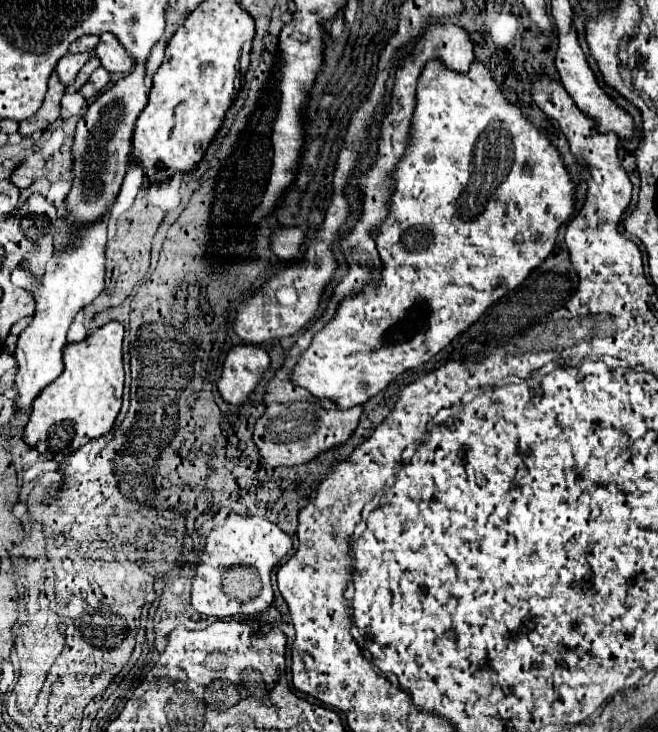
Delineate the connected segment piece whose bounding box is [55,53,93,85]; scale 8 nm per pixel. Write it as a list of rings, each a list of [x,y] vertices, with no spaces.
[[[77,53],[77,55],[65,55],[59,63],[57,63],[57,67],[55,67],[55,73],[57,73],[57,77],[59,77],[59,81],[63,83],[63,85],[69,85],[73,79],[75,79],[75,75],[77,75],[77,71],[85,65],[85,61],[87,61],[87,57],[89,55],[93,55],[93,53]]]

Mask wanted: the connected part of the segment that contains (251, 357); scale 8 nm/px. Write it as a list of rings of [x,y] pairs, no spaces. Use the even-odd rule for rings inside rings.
[[[233,345],[225,355],[223,371],[217,381],[221,397],[231,405],[243,403],[269,369],[269,363],[267,351],[259,345]]]

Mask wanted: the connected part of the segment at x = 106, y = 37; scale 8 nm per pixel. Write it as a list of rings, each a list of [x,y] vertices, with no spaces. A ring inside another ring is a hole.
[[[103,33],[99,37],[95,51],[101,59],[101,65],[109,73],[129,73],[133,69],[133,59],[129,57],[129,53],[125,53],[121,43],[111,37],[111,33]]]

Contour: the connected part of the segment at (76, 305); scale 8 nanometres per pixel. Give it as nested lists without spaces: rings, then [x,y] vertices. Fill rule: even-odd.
[[[105,213],[95,223],[77,225],[77,229],[73,231],[73,243],[63,251],[55,251],[53,267],[41,275],[39,283],[35,283],[33,273],[23,267],[17,267],[11,273],[13,285],[23,287],[35,299],[33,321],[21,331],[17,349],[13,353],[17,361],[17,377],[15,377],[15,387],[19,391],[17,409],[31,407],[39,391],[47,387],[57,375],[63,373],[63,349],[65,349],[67,329],[73,323],[75,315],[83,307],[93,303],[93,299],[105,289],[107,219],[109,213]]]

